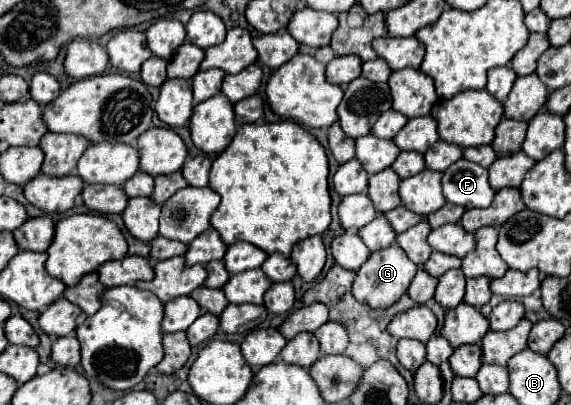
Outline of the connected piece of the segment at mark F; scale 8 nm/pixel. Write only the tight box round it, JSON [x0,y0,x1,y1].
[442,158,496,210]

